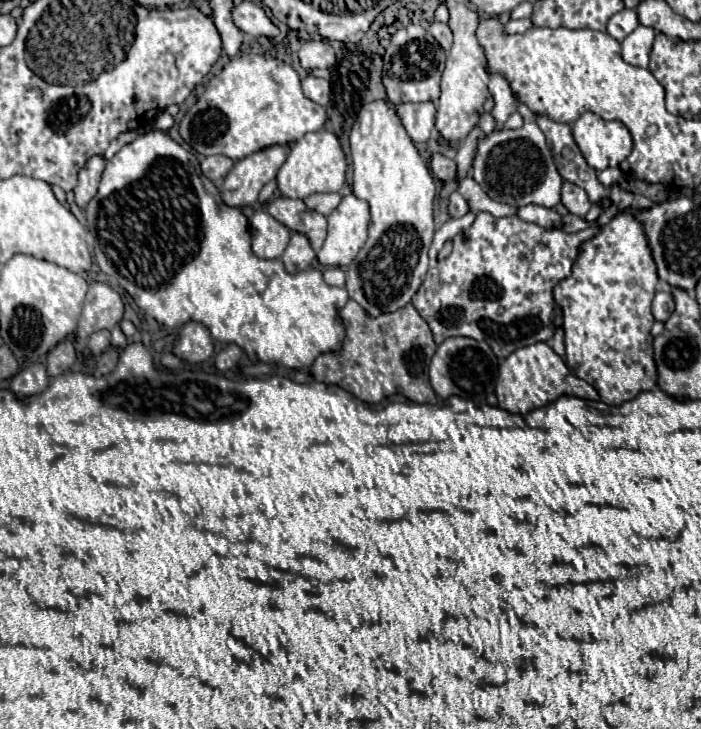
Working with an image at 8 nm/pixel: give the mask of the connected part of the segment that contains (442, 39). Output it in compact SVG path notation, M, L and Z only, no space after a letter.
M434 21L434 23L428 27L428 31L434 35L434 39L442 45L444 51L448 51L448 49L452 47L452 31L450 31L448 23L438 23L438 21Z

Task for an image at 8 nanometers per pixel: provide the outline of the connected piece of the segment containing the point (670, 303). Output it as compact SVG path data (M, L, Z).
M660 291L652 303L652 315L656 321L666 321L674 311L674 297L670 291Z

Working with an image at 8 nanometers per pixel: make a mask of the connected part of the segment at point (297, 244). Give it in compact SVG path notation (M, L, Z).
M292 233L292 239L282 255L282 263L288 273L298 273L310 269L316 259L316 251L310 247L308 239L300 233Z

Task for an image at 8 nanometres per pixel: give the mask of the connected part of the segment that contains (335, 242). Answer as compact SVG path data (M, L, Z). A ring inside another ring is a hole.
M346 195L328 215L328 237L318 251L324 267L348 267L368 237L368 203Z

